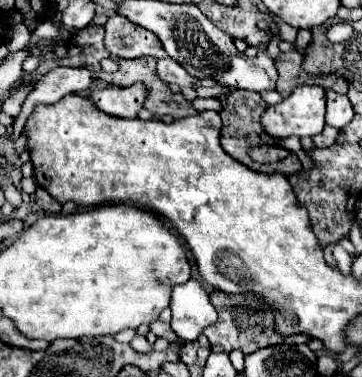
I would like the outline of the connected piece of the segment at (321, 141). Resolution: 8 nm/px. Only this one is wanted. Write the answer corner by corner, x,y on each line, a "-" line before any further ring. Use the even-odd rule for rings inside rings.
326,126
326,128
324,128
324,132
322,132
320,136
314,136
314,138
312,138
312,140
314,140
314,146
316,146
316,148
330,148
330,146
334,146
334,144
336,144
338,134
340,134
340,130
338,130
338,128

